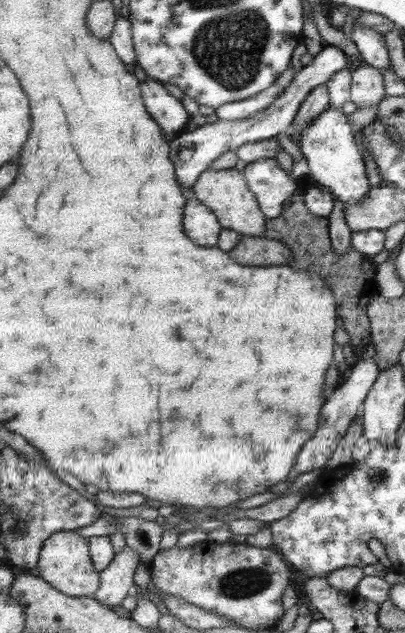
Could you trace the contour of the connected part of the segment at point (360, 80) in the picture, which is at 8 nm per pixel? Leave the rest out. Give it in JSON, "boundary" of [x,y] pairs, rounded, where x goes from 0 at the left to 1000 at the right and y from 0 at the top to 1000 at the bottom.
{"boundary":[[[899,103],[869,114],[864,158],[881,166],[884,172],[933,166],[951,150],[943,112]]]}

